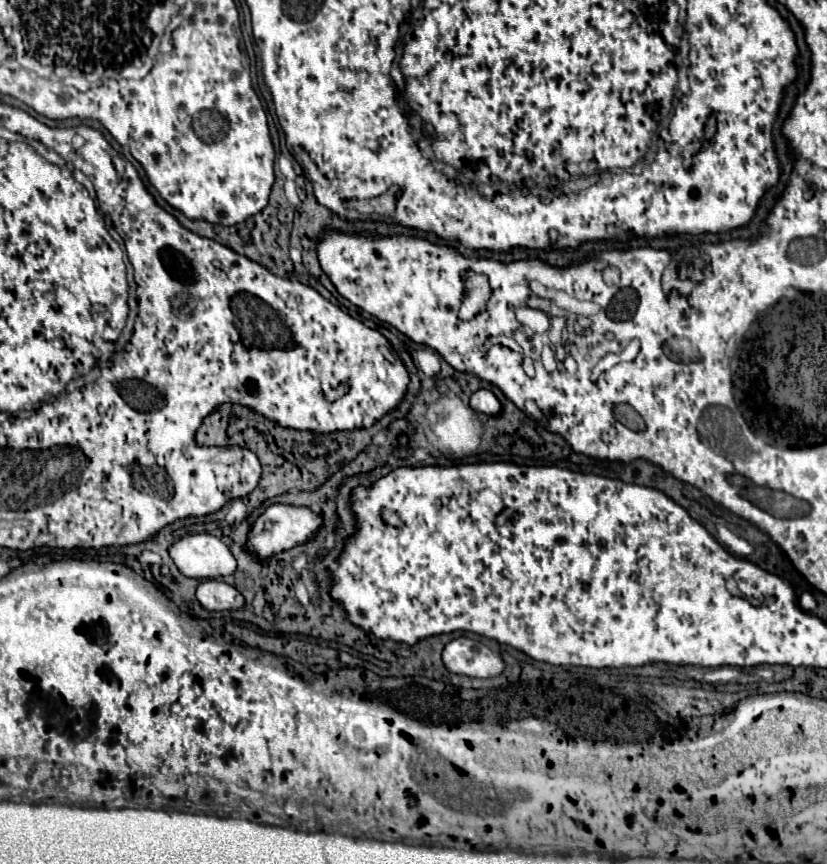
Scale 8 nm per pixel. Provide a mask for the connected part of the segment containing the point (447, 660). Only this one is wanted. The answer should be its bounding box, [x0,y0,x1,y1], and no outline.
[442,636,506,677]

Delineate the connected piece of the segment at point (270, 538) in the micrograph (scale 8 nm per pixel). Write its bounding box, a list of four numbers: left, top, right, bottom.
[248,505,322,559]

